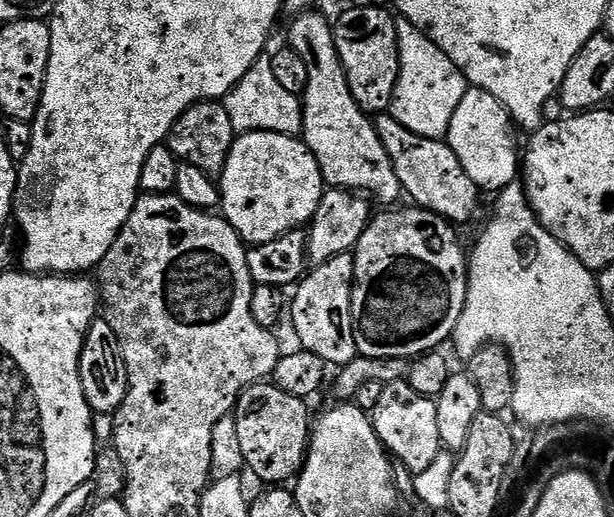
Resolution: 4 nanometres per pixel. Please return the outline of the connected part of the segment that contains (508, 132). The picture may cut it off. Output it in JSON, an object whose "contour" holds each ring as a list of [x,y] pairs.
{"contour":[[[468,87],[457,111],[453,111],[445,140],[480,191],[498,195],[505,187],[516,184],[520,176],[521,141],[519,145],[518,135],[515,120],[501,102],[493,99],[489,91]]]}

